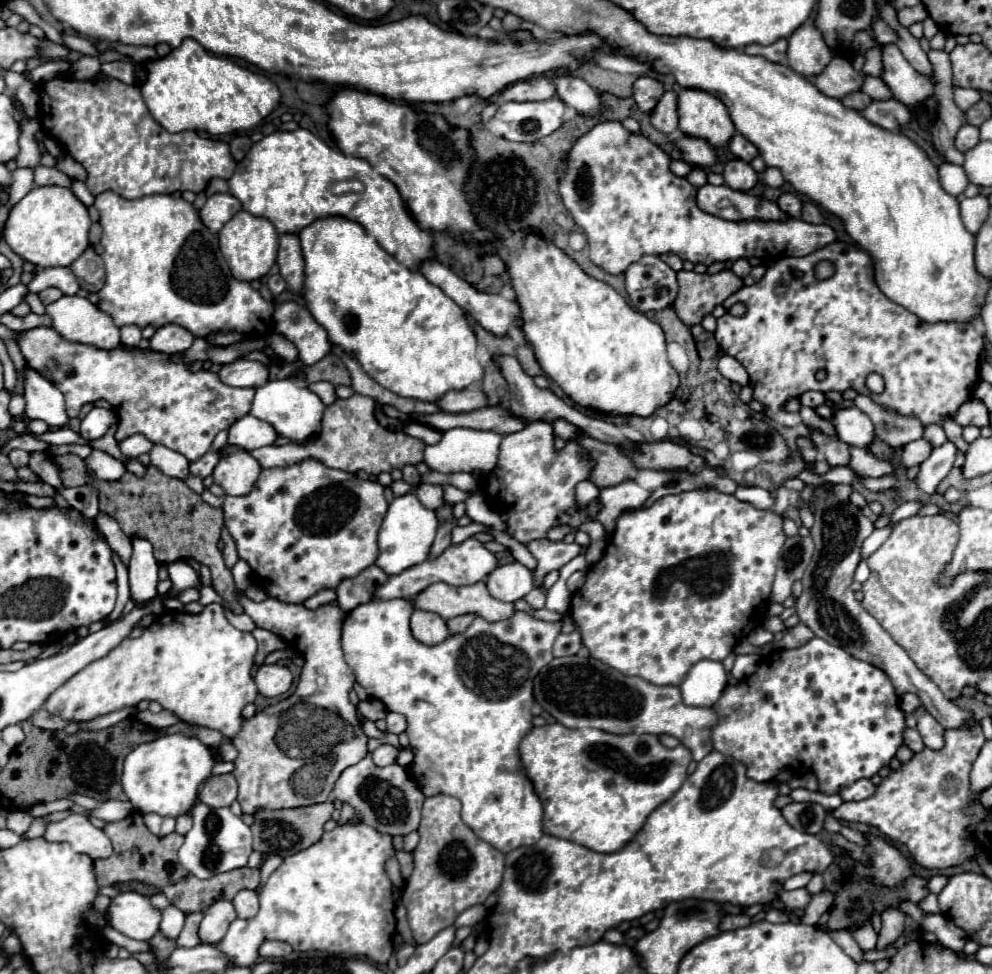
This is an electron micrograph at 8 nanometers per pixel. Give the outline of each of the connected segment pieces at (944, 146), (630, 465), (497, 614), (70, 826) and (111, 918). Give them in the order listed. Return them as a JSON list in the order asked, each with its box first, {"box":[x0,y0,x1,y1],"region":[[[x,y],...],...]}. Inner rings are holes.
[{"box":[929,51,965,163],"region":[[[929,51],[929,61],[935,73],[935,96],[938,100],[936,118],[929,128],[933,135],[935,149],[949,161],[949,163],[963,163],[963,153],[953,147],[955,133],[965,123],[963,111],[955,105],[952,83],[952,65],[949,55],[945,51]],[[939,116],[939,117],[937,117]]]},{"box":[579,435,639,487],"region":[[[583,435],[579,439],[579,443],[589,451],[589,455],[595,459],[595,469],[591,473],[591,481],[599,487],[615,487],[623,481],[633,481],[639,475],[639,467],[635,467],[635,463],[623,455],[615,445],[609,443],[601,443],[593,437]]]},{"box":[415,581,515,623],"region":[[[485,581],[469,587],[449,587],[447,583],[433,583],[415,599],[417,609],[437,613],[445,621],[465,613],[475,613],[489,623],[505,621],[515,615],[513,603],[493,599],[485,587]]]},{"box":[43,815,111,859],"region":[[[69,815],[59,823],[51,823],[43,835],[51,843],[69,843],[75,853],[85,853],[91,859],[105,859],[111,855],[109,837],[93,827],[85,815]]]},{"box":[107,891,161,941],"region":[[[133,891],[115,895],[107,907],[107,925],[131,939],[149,941],[159,931],[159,921],[161,913],[153,911],[149,897]]]}]

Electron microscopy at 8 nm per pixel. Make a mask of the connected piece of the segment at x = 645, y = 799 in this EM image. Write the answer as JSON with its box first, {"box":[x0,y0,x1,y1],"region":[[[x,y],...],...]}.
{"box":[519,723,691,853],"region":[[[559,723],[533,727],[519,743],[519,757],[543,803],[543,831],[597,853],[619,851],[641,829],[649,813],[683,785],[691,763],[687,747],[667,749],[655,735],[609,735],[597,729],[567,729]]]}

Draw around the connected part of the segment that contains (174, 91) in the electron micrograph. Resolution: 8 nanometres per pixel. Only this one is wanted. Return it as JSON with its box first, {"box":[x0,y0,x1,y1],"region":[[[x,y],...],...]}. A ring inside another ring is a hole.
{"box":[139,39,281,137],"region":[[[185,39],[185,43],[167,57],[147,61],[143,67],[149,75],[139,87],[141,95],[153,119],[169,133],[199,131],[217,137],[233,131],[247,131],[257,127],[281,99],[271,79],[241,67],[233,59],[211,55],[193,39]]]}

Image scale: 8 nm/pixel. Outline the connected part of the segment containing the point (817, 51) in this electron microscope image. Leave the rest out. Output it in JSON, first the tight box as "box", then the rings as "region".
{"box":[787,7,831,77],"region":[[[817,7],[811,17],[789,37],[787,59],[789,65],[803,77],[813,77],[831,61],[831,51],[823,39],[823,33],[815,25]]]}

